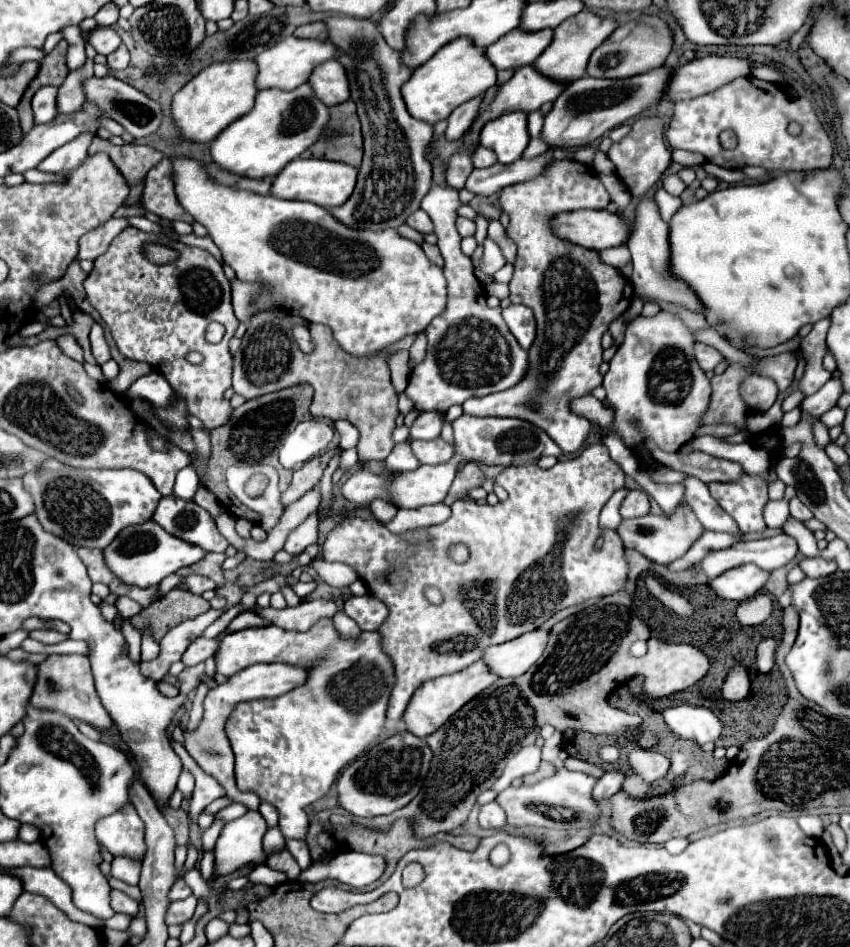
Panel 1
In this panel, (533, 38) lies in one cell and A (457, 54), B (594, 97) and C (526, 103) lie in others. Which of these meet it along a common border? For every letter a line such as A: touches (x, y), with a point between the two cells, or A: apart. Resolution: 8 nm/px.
A: touches (490, 60)
B: apart
C: touches (523, 66)

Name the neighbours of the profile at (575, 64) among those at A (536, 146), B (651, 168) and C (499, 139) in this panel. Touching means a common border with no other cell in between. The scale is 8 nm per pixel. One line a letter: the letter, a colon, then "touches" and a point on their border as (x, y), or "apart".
A: apart
B: apart
C: apart

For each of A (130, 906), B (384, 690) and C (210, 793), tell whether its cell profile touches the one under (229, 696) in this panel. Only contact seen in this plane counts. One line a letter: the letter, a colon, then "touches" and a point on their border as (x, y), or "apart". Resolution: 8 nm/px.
A: apart
B: touches (253, 699)
C: touches (204, 770)

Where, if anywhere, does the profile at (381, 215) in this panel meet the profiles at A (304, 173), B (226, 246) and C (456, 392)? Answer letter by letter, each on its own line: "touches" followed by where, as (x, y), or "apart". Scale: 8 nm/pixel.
A: touches (351, 193)
B: touches (358, 228)
C: touches (425, 195)

